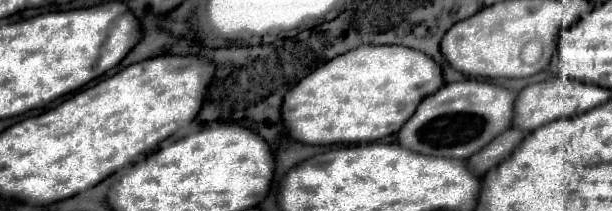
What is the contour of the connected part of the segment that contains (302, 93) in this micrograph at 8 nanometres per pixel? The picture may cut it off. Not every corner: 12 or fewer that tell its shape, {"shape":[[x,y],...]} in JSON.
{"shape":[[361,46],[281,104],[311,146],[395,134],[443,84],[405,46]]}

